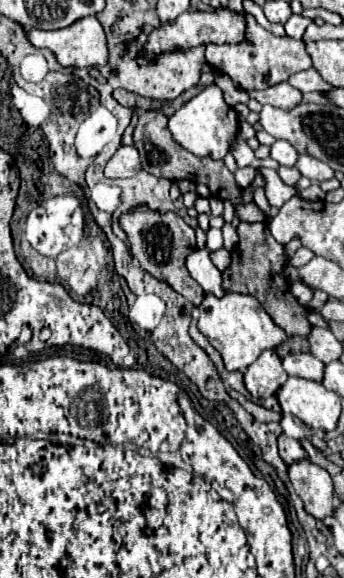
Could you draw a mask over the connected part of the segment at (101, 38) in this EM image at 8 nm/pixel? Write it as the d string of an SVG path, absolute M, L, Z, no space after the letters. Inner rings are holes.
M84 17L72 23L70 27L56 29L56 31L42 31L42 29L28 29L26 31L28 41L38 47L38 49L50 49L58 63L62 67L98 67L104 65L108 59L108 49L106 49L106 35L102 25L98 23L96 17Z

